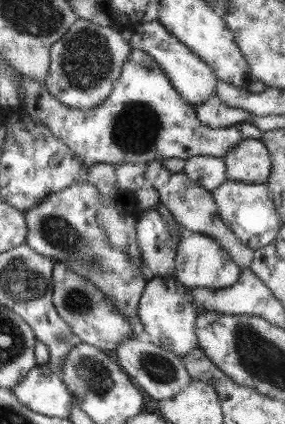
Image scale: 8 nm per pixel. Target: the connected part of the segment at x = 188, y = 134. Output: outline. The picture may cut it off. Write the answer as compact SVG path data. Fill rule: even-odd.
M131 49L127 58L120 66L120 75L114 81L110 93L98 105L90 109L72 109L58 101L45 87L38 85L36 81L23 79L20 104L21 111L35 123L40 123L49 129L49 132L60 140L72 153L75 154L84 165L91 166L95 163L145 164L150 159L174 159L186 160L192 156L210 156L223 158L227 151L243 139L260 140L262 132L248 122L241 122L232 126L210 129L200 125L194 108L170 86L168 78L151 57L140 49Z

